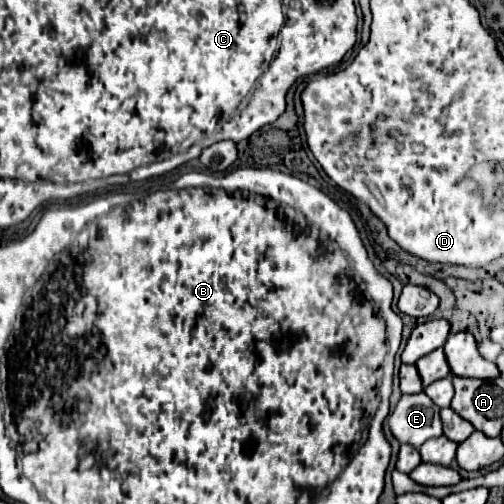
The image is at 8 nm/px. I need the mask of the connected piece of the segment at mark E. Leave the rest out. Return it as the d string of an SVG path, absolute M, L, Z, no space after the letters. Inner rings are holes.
M424 392L402 394L396 410L388 418L388 426L400 444L420 448L426 440L442 436L442 420L438 412L440 408Z

